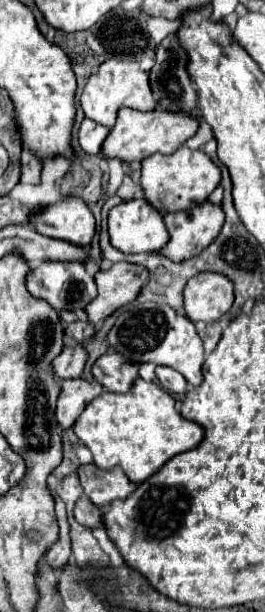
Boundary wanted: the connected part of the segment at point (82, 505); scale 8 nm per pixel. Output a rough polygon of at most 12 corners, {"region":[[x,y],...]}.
{"region":[[82,497],[74,517],[88,529],[104,527],[102,511]]}

